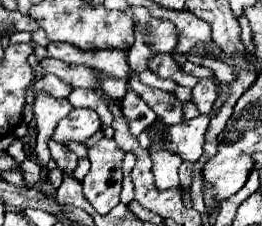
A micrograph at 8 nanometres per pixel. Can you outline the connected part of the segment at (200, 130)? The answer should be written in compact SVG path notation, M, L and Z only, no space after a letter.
M223 85L219 97L214 102L211 116L197 116L177 126L165 126L159 120L155 120L149 132L157 134L163 140L163 148L169 150L171 154L177 154L181 160L187 160L187 162L197 162L203 154L203 142L205 142L203 136L205 136L209 118L217 114L217 110L225 102L228 94L229 86Z

